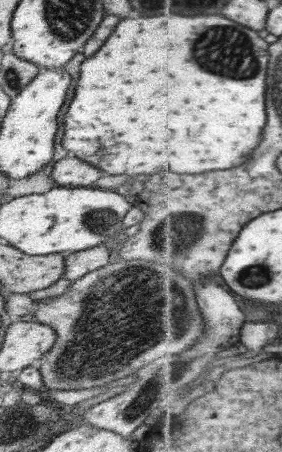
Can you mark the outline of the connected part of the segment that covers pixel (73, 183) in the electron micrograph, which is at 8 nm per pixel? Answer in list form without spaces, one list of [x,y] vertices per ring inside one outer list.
[[[64,157],[54,163],[50,177],[57,186],[87,188],[101,177],[101,171],[75,157]]]

